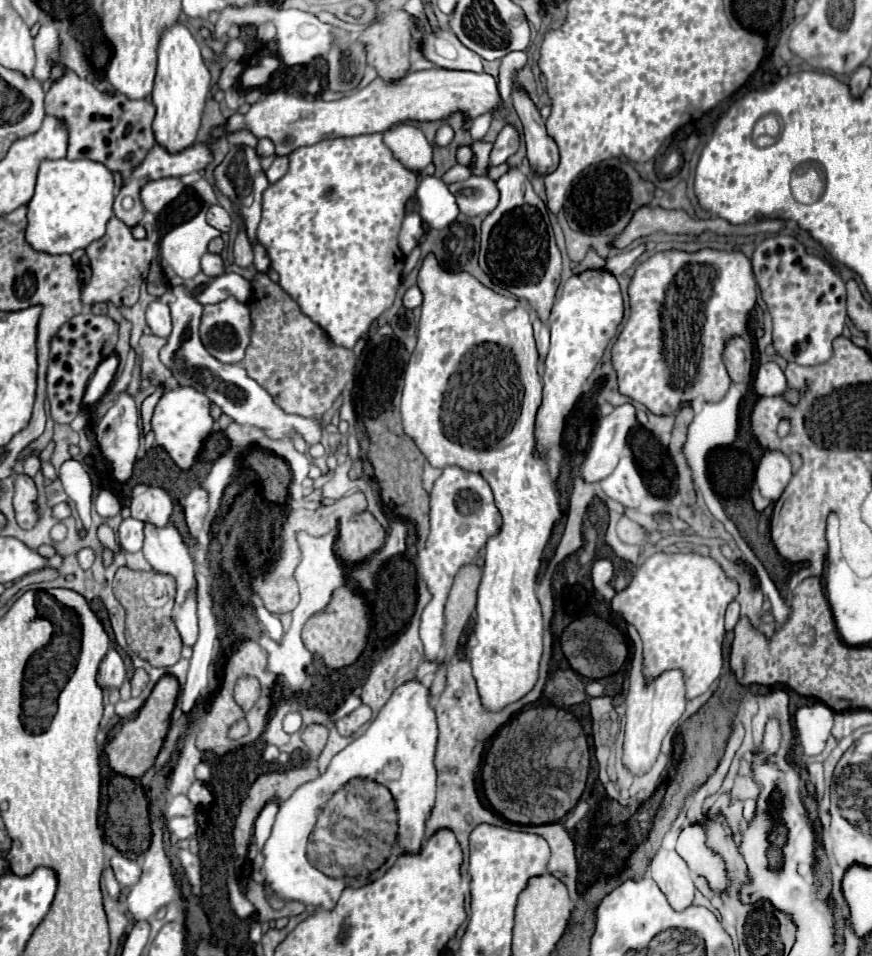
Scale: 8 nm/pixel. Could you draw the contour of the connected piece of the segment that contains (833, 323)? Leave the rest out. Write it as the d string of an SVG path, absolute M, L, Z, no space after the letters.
M769 236L753 252L753 272L773 318L773 344L779 356L801 366L817 366L831 358L833 340L847 322L845 282L821 258L809 256L793 236Z

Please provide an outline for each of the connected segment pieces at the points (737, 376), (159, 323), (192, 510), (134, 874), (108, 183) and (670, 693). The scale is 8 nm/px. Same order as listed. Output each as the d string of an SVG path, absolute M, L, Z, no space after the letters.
M749 334L733 336L723 350L723 362L733 382L749 382L753 366L753 344Z
M153 300L147 306L147 324L155 336L167 338L171 332L171 312L165 302Z
M195 488L181 500L181 504L185 506L189 532L191 532L191 536L195 536L201 530L203 518L205 518L205 512L207 512L207 492L201 490L201 488Z
M119 852L109 858L109 866L121 886L133 886L139 880L139 874L141 874L139 864Z
M67 158L43 160L27 212L27 242L47 254L73 254L79 248L87 248L105 234L105 226L113 216L113 200L113 174L103 164Z
M627 626L627 636L631 642L631 670L629 670L629 692L627 704L627 724L625 724L625 744L623 744L623 764L633 776L647 774L661 752L661 742L669 728L685 712L685 684L679 670L669 670L661 674L653 684L645 684L641 674L641 638L633 626Z

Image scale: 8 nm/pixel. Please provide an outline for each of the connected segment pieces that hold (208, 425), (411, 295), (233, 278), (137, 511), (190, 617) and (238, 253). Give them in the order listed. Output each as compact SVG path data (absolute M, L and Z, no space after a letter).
M179 388L163 394L151 420L151 428L157 436L157 444L165 448L173 458L173 462L183 470L193 466L197 454L201 452L203 440L209 432L213 432L213 426L215 420L209 414L209 398L193 388Z
M411 286L407 292L405 292L405 296L403 296L403 304L407 306L407 308L417 308L417 306L421 306L421 302L423 302L423 294L421 294L421 290L417 288L417 286Z
M223 272L221 276L211 278L211 284L205 286L205 290L197 296L201 304L215 304L229 296L233 296L239 302L247 302L251 294L251 282L235 272Z
M137 486L133 488L131 500L131 516L137 520L145 520L153 526L165 526L173 512L173 500L161 488L153 486Z
M191 590L183 604L177 608L175 626L185 646L193 646L197 642L197 590Z
M241 224L239 236L237 236L235 246L233 246L233 256L235 256L235 264L241 266L241 268L253 266L253 250L251 250L251 244L249 244L249 240L247 240L247 234L245 234L243 224Z

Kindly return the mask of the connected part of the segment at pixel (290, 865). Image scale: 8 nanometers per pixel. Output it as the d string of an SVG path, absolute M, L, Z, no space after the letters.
M411 680L397 688L391 700L383 706L377 718L369 724L367 732L353 738L345 750L341 750L325 774L319 774L315 780L299 786L283 804L267 838L261 854L265 876L265 886L285 902L303 902L305 906L315 906L323 910L333 910L341 892L351 886L351 880L327 878L307 860L307 840L317 822L321 806L351 778L367 778L383 784L393 794L399 808L399 836L397 836L397 854L409 852L417 854L423 844L425 824L435 802L435 744L437 744L437 722L435 712L429 704L429 688L417 680Z

